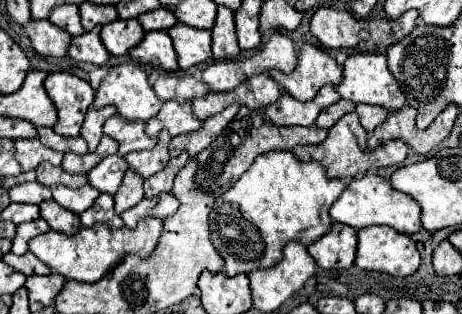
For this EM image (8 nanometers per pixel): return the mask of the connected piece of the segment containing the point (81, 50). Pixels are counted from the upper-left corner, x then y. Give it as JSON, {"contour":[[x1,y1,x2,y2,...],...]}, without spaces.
{"contour":[[95,26,93,30,73,36,69,44,69,56,77,62,91,62,97,66,103,66,109,60,109,52,105,50,101,36,99,36,101,26]]}

